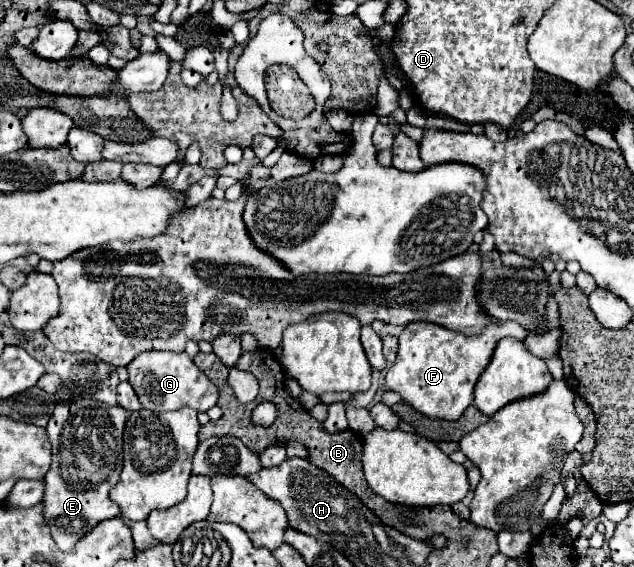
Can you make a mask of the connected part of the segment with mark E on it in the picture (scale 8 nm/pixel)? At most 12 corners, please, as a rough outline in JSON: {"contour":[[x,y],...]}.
{"contour":[[56,403],[44,519],[60,551],[120,515],[128,415]]}

